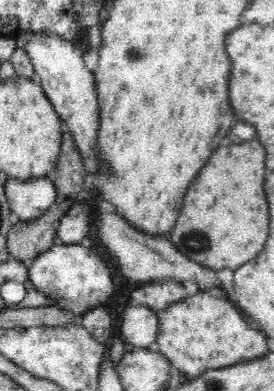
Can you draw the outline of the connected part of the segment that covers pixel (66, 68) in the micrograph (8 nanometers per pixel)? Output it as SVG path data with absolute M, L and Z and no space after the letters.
M30 32L17 38L16 46L24 49L30 63L34 67L34 74L43 92L51 102L63 126L72 132L73 140L78 144L77 150L84 158L96 158L96 130L99 128L100 111L99 100L94 87L94 75L84 65L84 54L73 41L62 39L48 33Z

